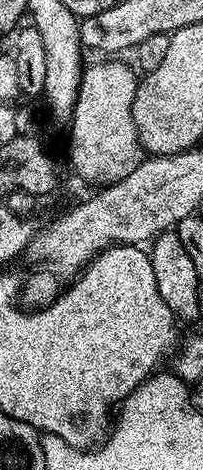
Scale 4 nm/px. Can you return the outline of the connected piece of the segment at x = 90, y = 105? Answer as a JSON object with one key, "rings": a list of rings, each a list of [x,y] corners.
{"rings":[[[102,59],[99,61],[102,61],[99,65],[94,65],[91,69],[89,66],[83,72],[80,91],[74,104],[74,113],[68,122],[68,128],[70,128],[70,165],[78,172],[78,177],[82,181],[109,183],[119,181],[124,175],[131,173],[140,160],[138,132],[132,119],[132,103],[136,99],[140,77],[133,68],[130,70],[122,62],[122,59]]]}

